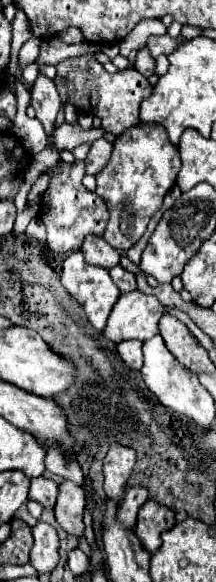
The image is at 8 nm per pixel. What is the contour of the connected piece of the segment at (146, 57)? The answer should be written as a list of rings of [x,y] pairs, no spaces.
[[[140,49],[140,51],[138,51],[138,57],[136,57],[134,67],[136,67],[144,77],[150,77],[150,75],[154,75],[156,59],[150,55],[150,51],[148,51],[148,49]]]

